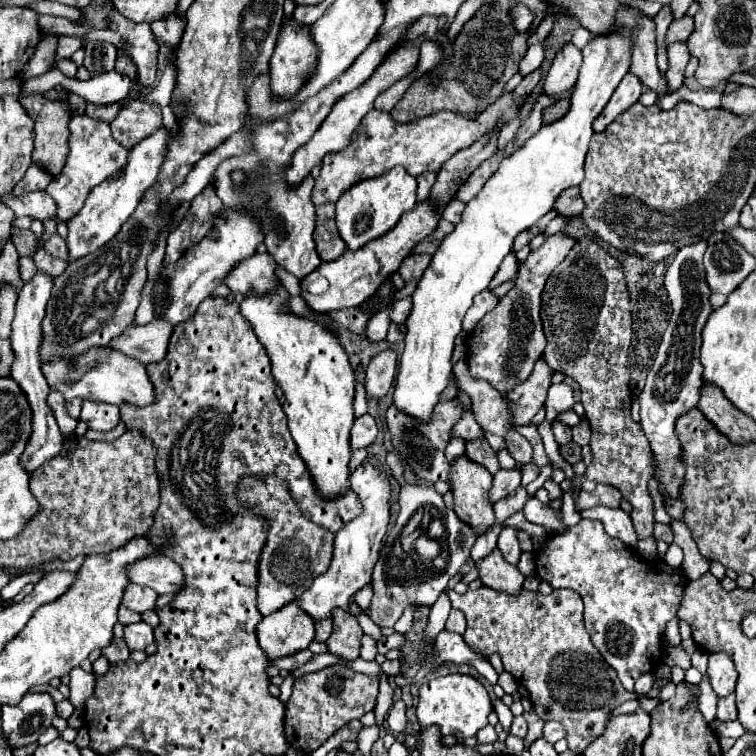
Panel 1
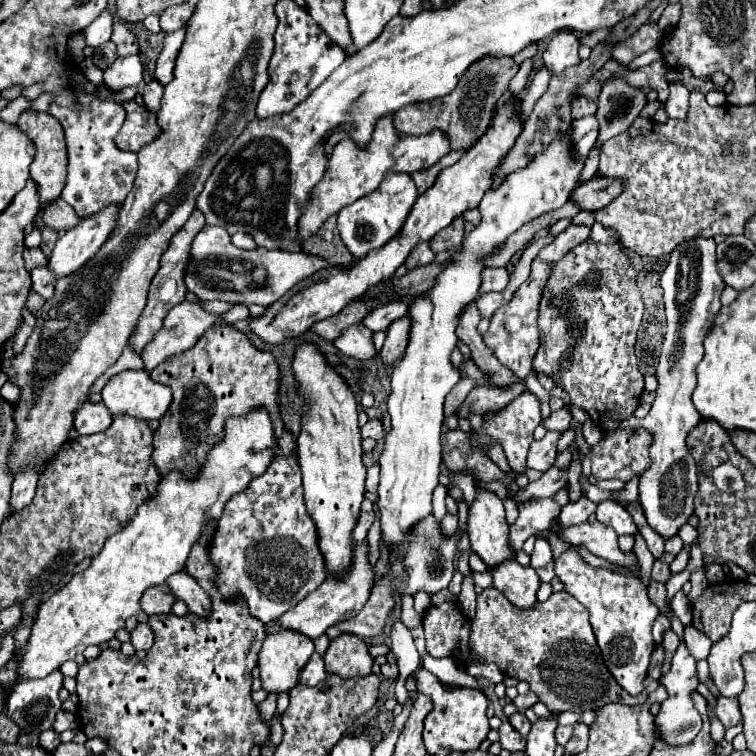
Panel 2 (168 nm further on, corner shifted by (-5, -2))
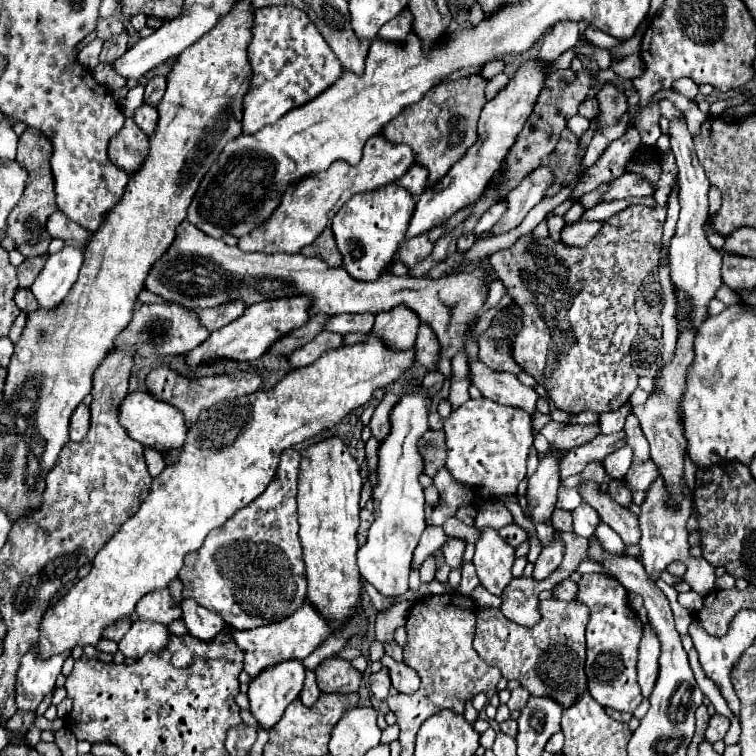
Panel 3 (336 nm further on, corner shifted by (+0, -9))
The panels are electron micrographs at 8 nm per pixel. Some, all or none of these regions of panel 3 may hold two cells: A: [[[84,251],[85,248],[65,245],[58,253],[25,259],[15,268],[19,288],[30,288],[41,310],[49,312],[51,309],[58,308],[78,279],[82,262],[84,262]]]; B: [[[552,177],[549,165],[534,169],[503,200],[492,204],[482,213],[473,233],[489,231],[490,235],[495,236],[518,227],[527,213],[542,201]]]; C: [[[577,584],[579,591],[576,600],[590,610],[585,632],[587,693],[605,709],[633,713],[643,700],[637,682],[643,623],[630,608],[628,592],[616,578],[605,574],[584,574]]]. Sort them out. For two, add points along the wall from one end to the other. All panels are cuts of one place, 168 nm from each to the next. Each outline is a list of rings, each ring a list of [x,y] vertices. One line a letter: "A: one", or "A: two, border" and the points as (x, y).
A: two, border (46, 255), (44, 264), (30, 287)
B: two, border (505, 199), (505, 210), (489, 230)
C: one

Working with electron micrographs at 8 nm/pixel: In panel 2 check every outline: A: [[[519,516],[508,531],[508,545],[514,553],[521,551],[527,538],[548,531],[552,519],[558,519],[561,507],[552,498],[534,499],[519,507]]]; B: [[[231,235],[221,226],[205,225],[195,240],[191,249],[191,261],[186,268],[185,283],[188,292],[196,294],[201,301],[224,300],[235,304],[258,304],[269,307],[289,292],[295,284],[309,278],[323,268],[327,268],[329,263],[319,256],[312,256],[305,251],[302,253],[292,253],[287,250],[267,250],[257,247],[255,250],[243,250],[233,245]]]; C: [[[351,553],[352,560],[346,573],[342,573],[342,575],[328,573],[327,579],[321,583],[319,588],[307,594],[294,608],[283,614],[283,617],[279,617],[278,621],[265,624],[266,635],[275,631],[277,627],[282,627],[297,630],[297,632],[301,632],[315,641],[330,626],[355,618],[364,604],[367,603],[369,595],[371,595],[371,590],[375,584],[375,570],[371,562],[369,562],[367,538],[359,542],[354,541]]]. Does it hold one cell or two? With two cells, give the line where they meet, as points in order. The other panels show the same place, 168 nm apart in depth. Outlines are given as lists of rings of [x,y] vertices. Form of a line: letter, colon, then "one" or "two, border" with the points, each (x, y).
A: one
B: one
C: one

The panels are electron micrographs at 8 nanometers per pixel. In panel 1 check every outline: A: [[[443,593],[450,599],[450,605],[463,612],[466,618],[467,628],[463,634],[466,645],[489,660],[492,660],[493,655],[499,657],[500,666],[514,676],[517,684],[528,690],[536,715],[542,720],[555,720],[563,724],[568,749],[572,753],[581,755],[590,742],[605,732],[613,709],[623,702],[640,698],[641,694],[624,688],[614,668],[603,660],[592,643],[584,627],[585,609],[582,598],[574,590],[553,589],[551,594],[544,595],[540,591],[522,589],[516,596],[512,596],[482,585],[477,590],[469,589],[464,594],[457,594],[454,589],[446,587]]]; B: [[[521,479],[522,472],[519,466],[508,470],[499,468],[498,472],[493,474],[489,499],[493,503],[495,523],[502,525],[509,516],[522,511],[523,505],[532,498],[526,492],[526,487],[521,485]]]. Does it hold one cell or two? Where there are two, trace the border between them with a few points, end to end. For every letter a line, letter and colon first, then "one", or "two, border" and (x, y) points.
A: one
B: two, border (520, 484), (513, 492), (492, 502)

